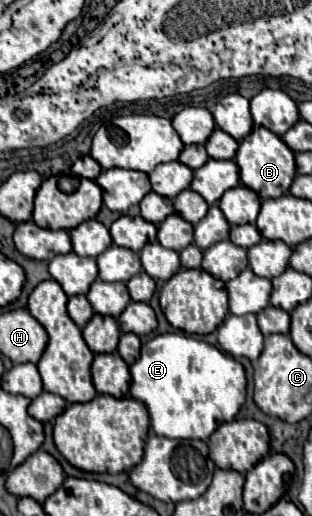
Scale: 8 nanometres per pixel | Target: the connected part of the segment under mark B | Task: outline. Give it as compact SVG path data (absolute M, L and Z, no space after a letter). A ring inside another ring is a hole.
M255 127L239 145L235 163L239 167L241 181L253 189L261 199L281 197L289 191L291 181L295 177L295 153L283 143L279 135L273 135L265 127Z

